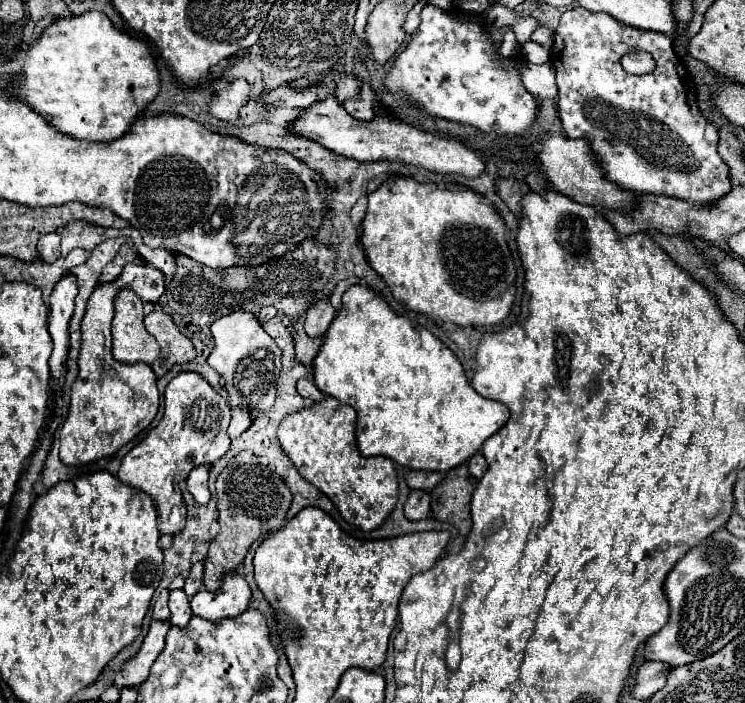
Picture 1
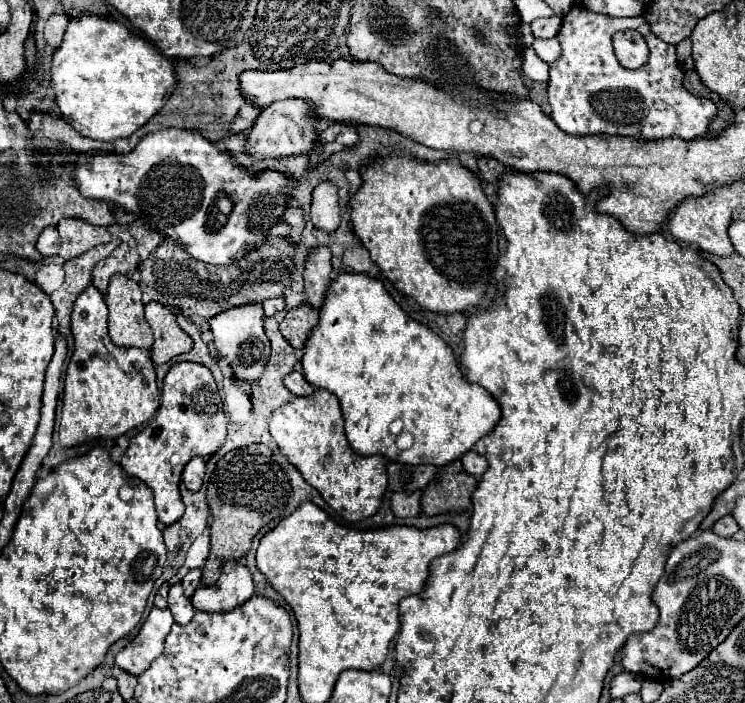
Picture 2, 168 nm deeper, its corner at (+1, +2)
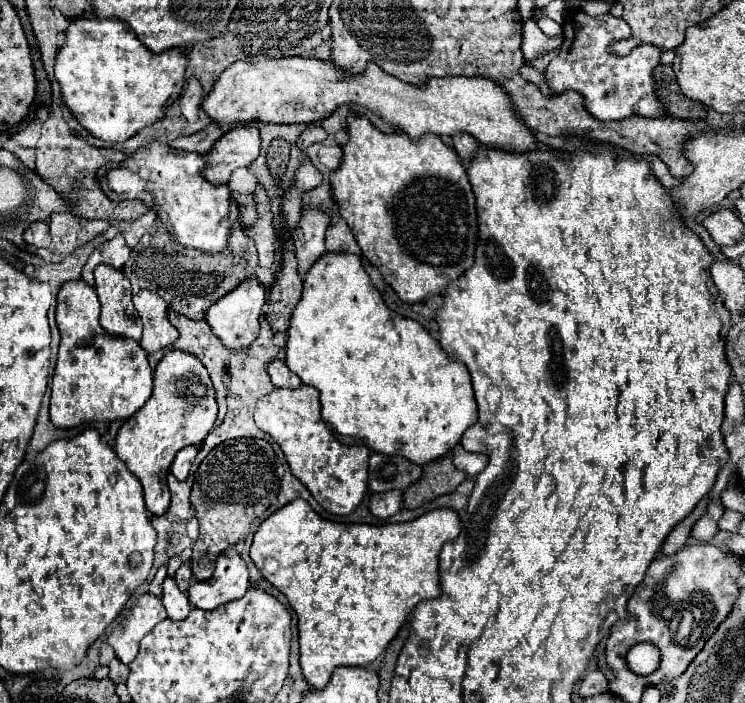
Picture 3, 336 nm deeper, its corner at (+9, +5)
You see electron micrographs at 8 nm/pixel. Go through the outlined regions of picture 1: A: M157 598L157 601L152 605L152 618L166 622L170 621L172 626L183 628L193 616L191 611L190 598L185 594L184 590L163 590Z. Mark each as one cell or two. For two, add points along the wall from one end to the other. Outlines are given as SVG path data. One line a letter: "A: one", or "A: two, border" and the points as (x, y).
A: two, border (170, 592), (167, 596), (169, 620)

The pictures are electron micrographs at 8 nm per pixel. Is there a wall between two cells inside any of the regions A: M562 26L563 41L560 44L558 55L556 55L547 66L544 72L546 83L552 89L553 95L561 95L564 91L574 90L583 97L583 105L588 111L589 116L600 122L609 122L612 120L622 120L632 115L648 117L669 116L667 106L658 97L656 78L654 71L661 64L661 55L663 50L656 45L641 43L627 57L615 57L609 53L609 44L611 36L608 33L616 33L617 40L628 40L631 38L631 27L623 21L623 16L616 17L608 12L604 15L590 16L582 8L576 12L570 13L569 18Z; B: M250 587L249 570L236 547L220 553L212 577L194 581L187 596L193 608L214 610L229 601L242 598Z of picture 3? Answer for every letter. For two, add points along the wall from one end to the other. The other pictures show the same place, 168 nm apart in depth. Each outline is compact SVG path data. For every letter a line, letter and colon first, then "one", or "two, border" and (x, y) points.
A: one
B: one

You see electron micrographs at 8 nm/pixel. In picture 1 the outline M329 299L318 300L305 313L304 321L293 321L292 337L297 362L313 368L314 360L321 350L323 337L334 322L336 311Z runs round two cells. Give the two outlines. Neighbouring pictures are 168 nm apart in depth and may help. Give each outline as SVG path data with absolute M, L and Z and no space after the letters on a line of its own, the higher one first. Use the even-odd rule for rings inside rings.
M324 298L307 310L302 324L309 338L325 336L327 329L334 322L336 311L333 308L329 299Z
M293 321L292 337L294 340L294 349L297 362L303 366L313 368L314 360L321 350L324 339L322 337L309 338L305 333L302 321Z

